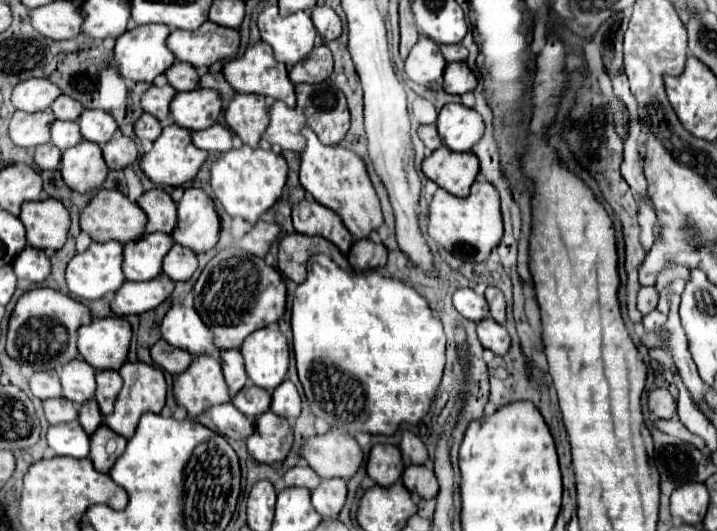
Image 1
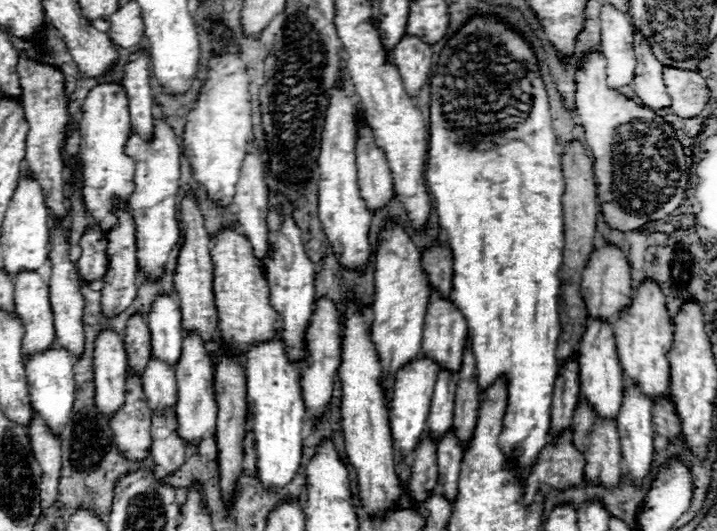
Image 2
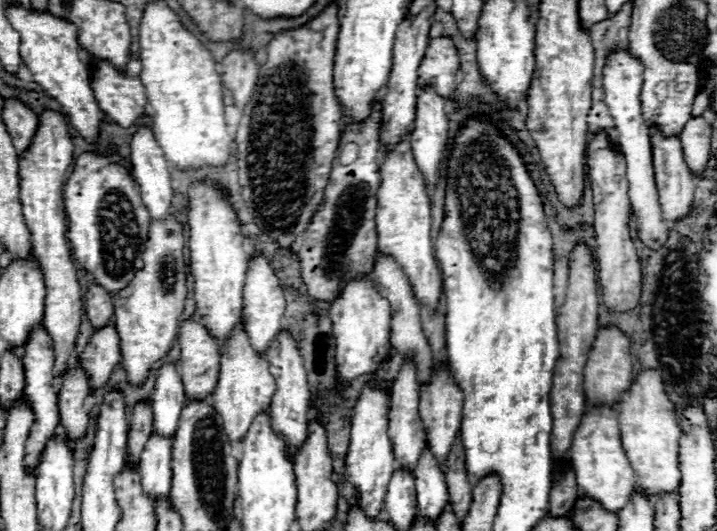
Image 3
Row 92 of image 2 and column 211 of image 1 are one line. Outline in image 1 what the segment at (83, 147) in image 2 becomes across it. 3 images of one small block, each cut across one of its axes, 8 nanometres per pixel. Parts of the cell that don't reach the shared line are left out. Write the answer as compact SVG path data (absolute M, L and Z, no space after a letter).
M196 88L192 92L178 92L172 100L170 112L178 126L188 130L210 128L222 110L222 98L212 88Z

